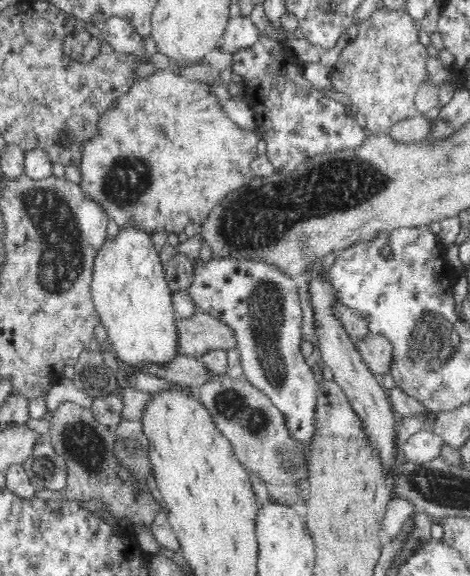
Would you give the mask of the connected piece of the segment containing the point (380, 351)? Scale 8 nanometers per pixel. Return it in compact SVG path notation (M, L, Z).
M371 333L364 339L356 340L356 346L378 378L390 372L394 363L394 348L386 336Z

